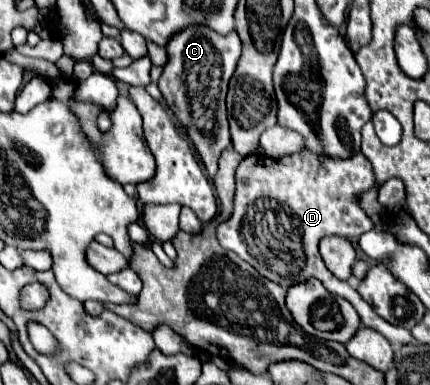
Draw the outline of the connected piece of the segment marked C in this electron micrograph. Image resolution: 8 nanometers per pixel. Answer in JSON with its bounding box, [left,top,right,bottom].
[158,26,240,176]

